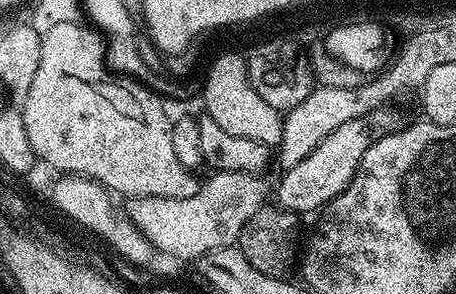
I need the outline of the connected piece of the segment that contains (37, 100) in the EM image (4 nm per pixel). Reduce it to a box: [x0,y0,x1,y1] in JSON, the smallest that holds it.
[23,22,199,201]

